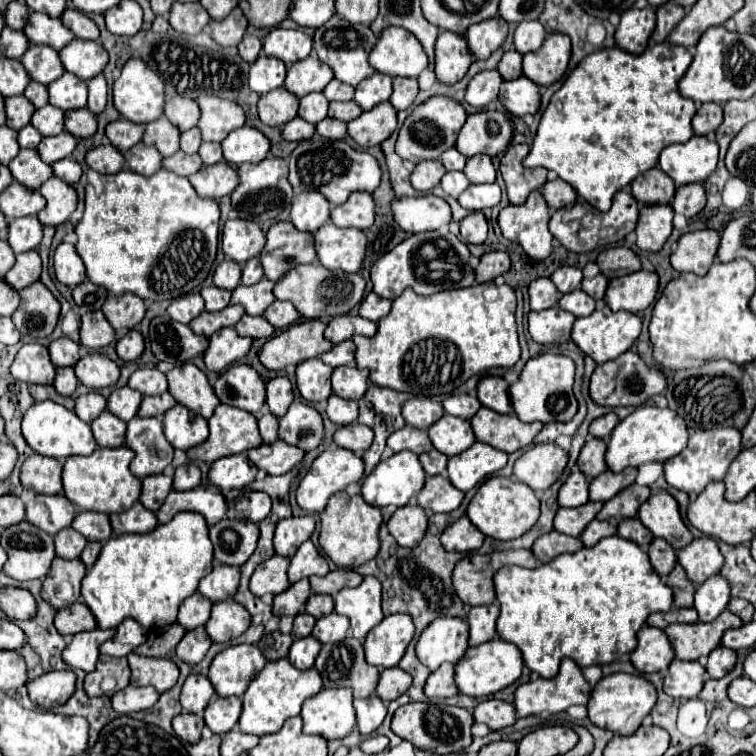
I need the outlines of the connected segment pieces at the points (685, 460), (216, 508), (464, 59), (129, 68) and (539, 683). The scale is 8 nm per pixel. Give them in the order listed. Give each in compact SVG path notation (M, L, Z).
M715 428L715 430L697 430L689 438L689 446L683 454L669 458L665 462L665 480L677 488L687 492L689 496L697 496L709 482L723 480L733 458L741 452L741 432L735 428Z
M197 486L197 488L185 490L185 492L171 490L165 504L157 512L157 520L159 520L159 524L165 524L177 512L183 512L183 510L199 512L201 516L205 516L207 524L213 526L225 518L227 502L225 502L223 494L219 492L219 488L215 488L215 486L209 486L209 488Z
M443 30L435 44L435 74L445 84L459 82L473 62L471 50L463 36Z
M129 60L113 84L113 104L135 124L153 122L163 114L163 80L143 60Z
M565 658L561 662L561 668L559 668L559 674L551 680L545 680L545 678L537 678L533 682L527 682L527 684L521 684L517 690L515 690L515 710L517 714L523 718L523 716L531 716L531 714L541 714L541 712L551 712L551 714L557 714L557 712L563 712L567 710L569 706L575 706L575 704L587 704L589 702L589 696L591 696L591 686L589 682L585 680L581 668Z

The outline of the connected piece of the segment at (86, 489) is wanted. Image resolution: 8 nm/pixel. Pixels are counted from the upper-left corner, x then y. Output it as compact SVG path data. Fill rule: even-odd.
M127 446L119 448L97 448L91 456L71 456L63 466L63 490L65 496L79 506L79 510L93 510L103 514L115 514L129 510L139 500L141 480L129 470L133 450Z

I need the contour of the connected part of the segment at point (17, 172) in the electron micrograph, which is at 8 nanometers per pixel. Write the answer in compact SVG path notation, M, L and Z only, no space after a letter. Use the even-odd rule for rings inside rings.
M35 148L21 150L9 164L9 170L17 182L21 182L27 188L39 188L43 182L47 182L53 176L53 170L49 164L45 164Z

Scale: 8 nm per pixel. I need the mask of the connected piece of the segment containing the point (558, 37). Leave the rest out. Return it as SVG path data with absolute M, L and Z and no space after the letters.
M555 32L547 36L539 50L523 56L523 74L541 86L551 86L563 78L571 56L571 40L567 34Z

